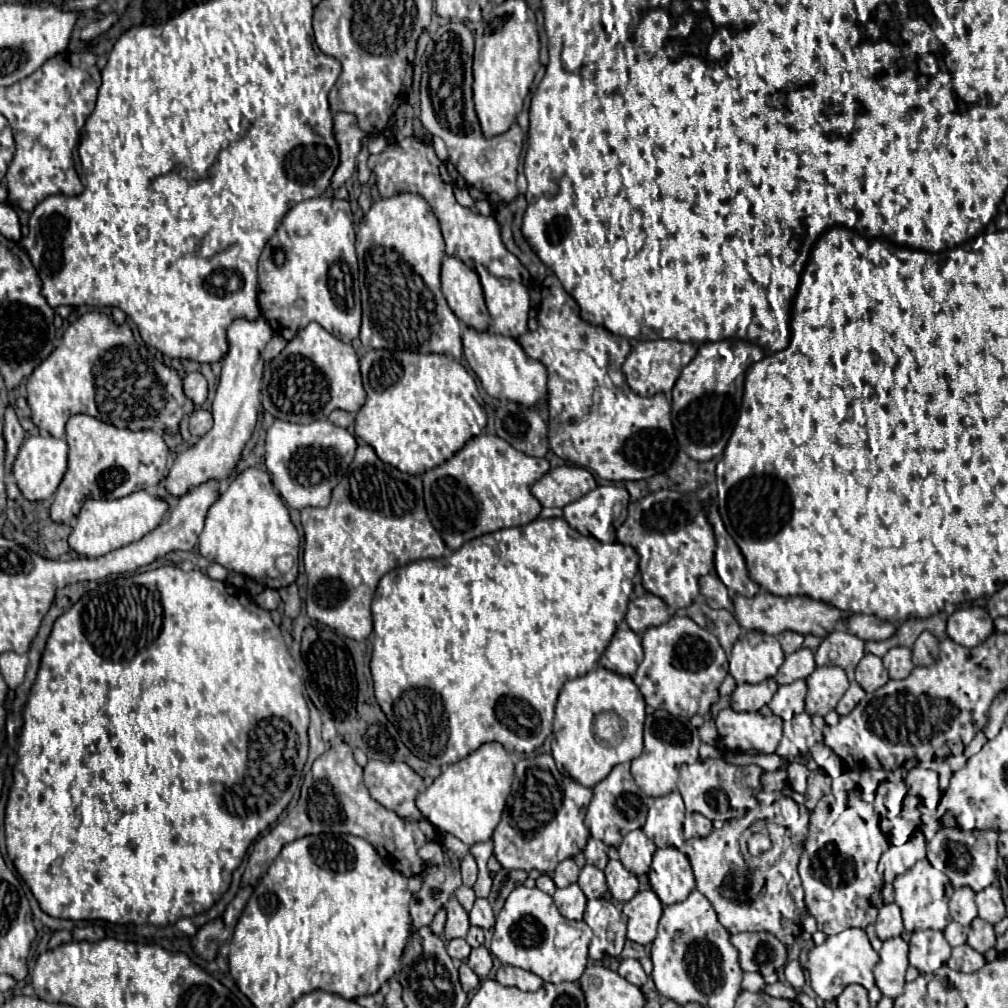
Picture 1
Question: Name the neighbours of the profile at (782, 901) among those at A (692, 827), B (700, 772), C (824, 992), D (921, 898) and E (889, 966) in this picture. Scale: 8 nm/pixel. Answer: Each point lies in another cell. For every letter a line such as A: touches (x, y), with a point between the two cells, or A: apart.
A: touches (700, 837)
B: touches (742, 816)
C: apart
D: apart
E: apart

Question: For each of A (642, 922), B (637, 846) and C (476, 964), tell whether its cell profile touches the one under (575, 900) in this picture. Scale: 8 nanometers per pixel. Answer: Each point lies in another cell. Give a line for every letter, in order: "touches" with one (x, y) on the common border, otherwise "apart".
A: apart
B: apart
C: apart

